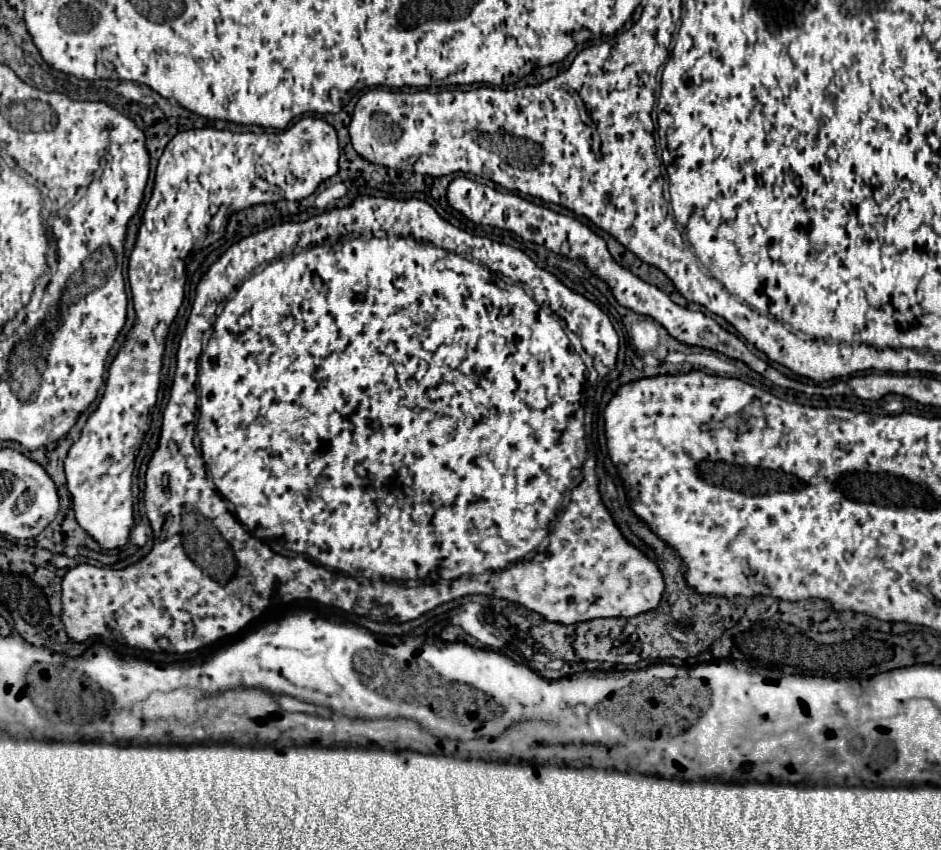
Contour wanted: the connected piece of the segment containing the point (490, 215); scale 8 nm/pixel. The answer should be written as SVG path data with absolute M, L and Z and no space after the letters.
M454 177L450 181L450 185L446 187L446 199L448 199L450 207L460 211L472 223L492 225L492 227L498 227L498 229L508 229L508 231L520 235L526 241L534 241L538 245L544 245L546 249L550 249L554 253L560 253L560 255L564 255L568 259L582 259L586 267L592 267L592 273L596 277L600 277L602 281L608 283L608 287L612 289L612 295L616 297L616 301L622 307L656 319L678 341L682 341L686 345L706 347L706 349L718 351L718 353L722 353L726 357L732 357L732 359L740 359L750 369L754 369L756 373L764 375L766 379L770 379L772 383L776 383L780 387L802 391L802 393L808 393L808 395L812 395L812 393L834 395L834 385L816 385L816 383L812 385L812 383L796 381L796 379L790 379L790 377L782 375L778 369L774 369L766 361L758 359L750 349L746 349L746 345L736 335L732 335L726 329L722 329L712 317L708 317L708 315L704 315L700 311L690 311L690 309L680 307L674 301L670 301L670 297L664 291L660 291L656 285L650 285L650 283L642 281L632 271L628 271L622 265L618 265L612 259L612 255L610 255L610 251L606 247L606 241L602 237L598 237L588 225L580 223L578 219L554 213L554 211L550 211L550 209L546 209L542 205L536 205L536 203L530 203L530 201L518 197L516 193L496 191L496 189L492 189L488 185L482 185L482 183L476 183L472 179L468 179L468 177Z

